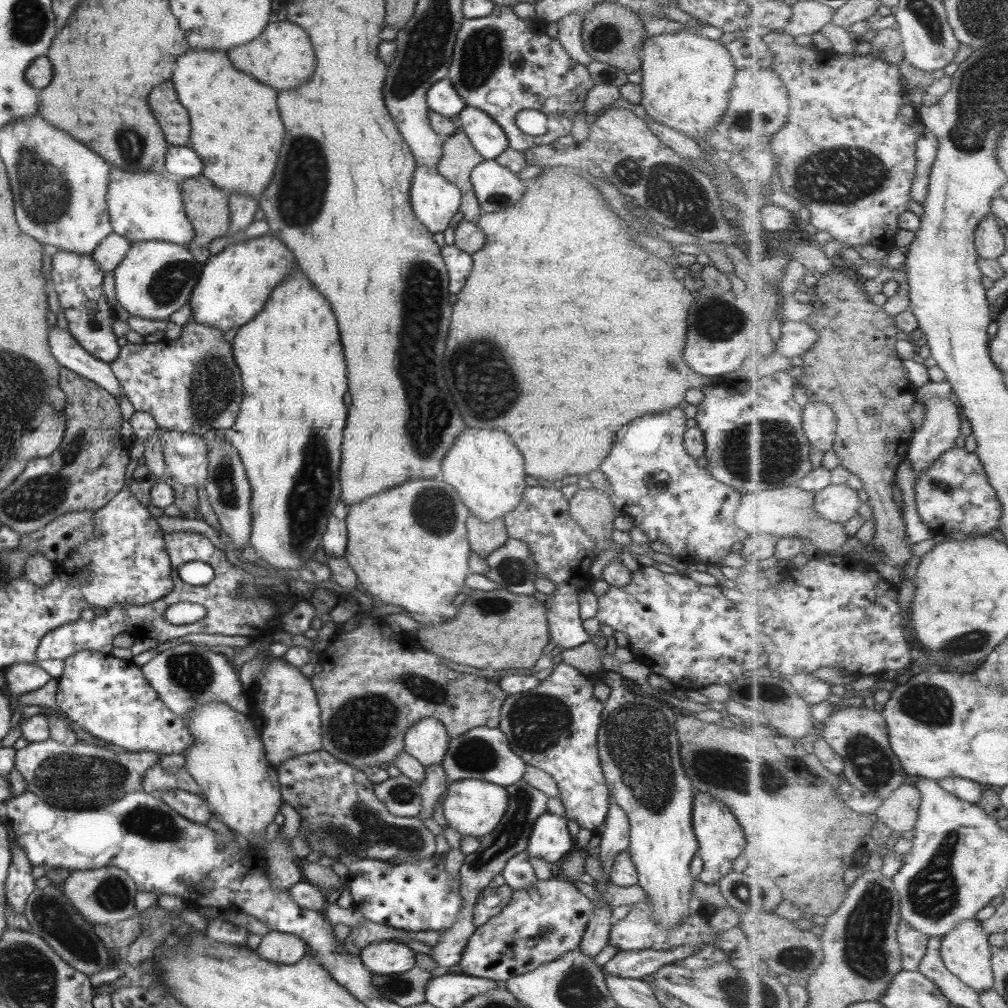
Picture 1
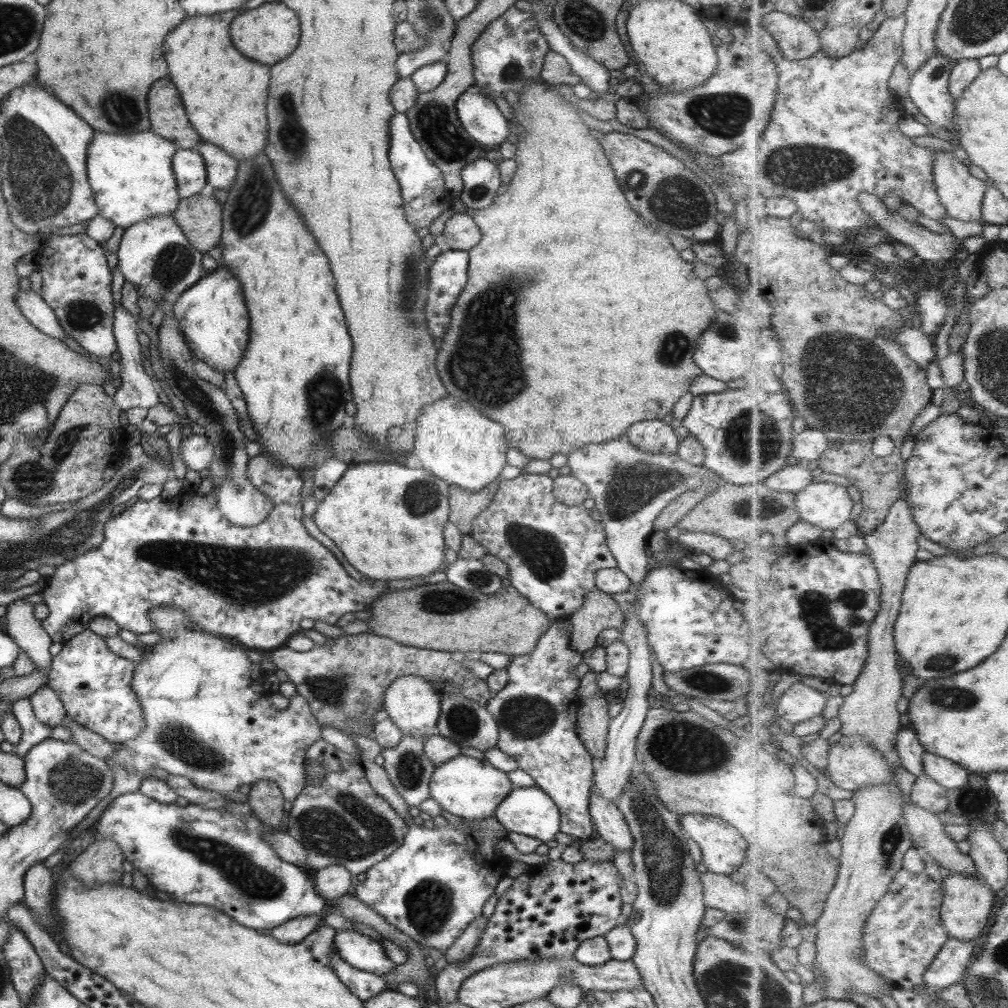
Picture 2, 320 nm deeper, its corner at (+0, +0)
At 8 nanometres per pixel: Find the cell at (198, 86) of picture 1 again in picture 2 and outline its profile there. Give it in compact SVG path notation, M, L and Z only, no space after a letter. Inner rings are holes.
M229 10L215 16L187 17L181 20L163 42L163 58L167 60L169 78L175 84L181 100L185 102L185 114L195 128L201 140L222 148L237 161L254 157L264 150L267 140L267 122L265 122L265 100L267 100L267 82L269 66L245 58L233 48L228 34L231 20L239 11Z

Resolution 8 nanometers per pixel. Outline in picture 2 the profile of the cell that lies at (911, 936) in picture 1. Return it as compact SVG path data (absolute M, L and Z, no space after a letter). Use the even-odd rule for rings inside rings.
M901 869L891 884L891 889L885 894L880 904L872 910L871 917L865 923L865 960L863 963L877 971L888 982L901 984L905 988L914 988L924 982L925 973L936 961L940 951L949 940L941 916L944 904L942 885L937 884L926 873L914 874Z

